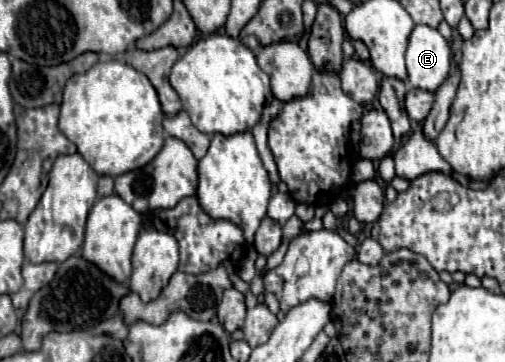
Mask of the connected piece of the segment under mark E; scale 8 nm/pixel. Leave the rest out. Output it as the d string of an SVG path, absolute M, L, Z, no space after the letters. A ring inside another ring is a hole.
M417 24L407 46L407 76L413 88L435 92L449 76L451 48L437 28Z

